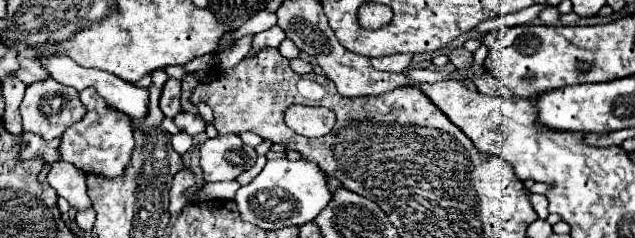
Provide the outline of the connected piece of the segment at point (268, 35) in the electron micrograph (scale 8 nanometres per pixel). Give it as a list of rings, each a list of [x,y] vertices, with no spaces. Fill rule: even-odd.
[[[277,25],[267,29],[267,31],[261,31],[253,37],[253,45],[251,45],[247,57],[253,57],[253,55],[261,53],[265,47],[279,47],[283,39],[285,39],[285,31],[281,31],[281,27],[277,27]]]

